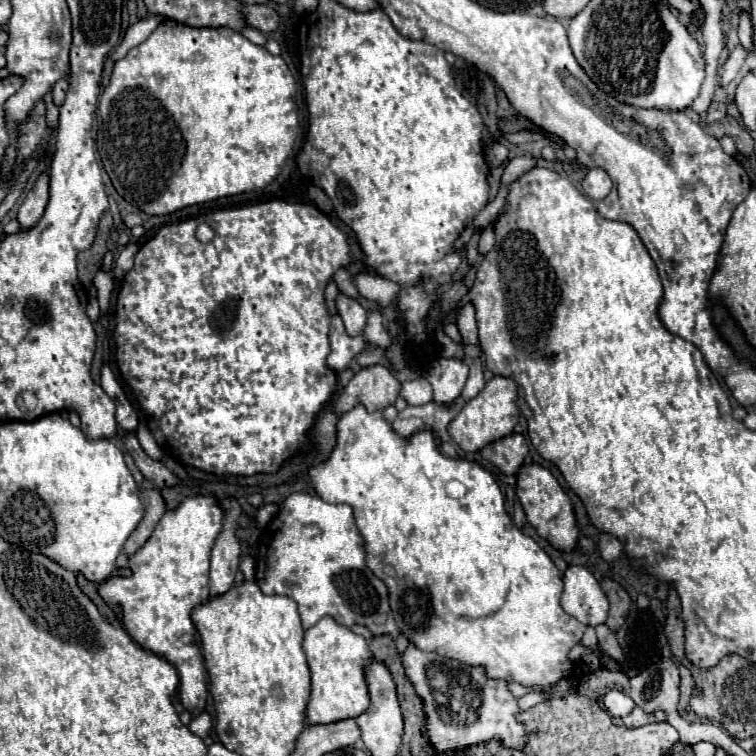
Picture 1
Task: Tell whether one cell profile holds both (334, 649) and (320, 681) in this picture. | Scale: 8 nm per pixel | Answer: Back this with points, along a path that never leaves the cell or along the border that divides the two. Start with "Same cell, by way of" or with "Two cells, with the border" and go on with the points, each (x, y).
Same cell, by way of (316, 668)

